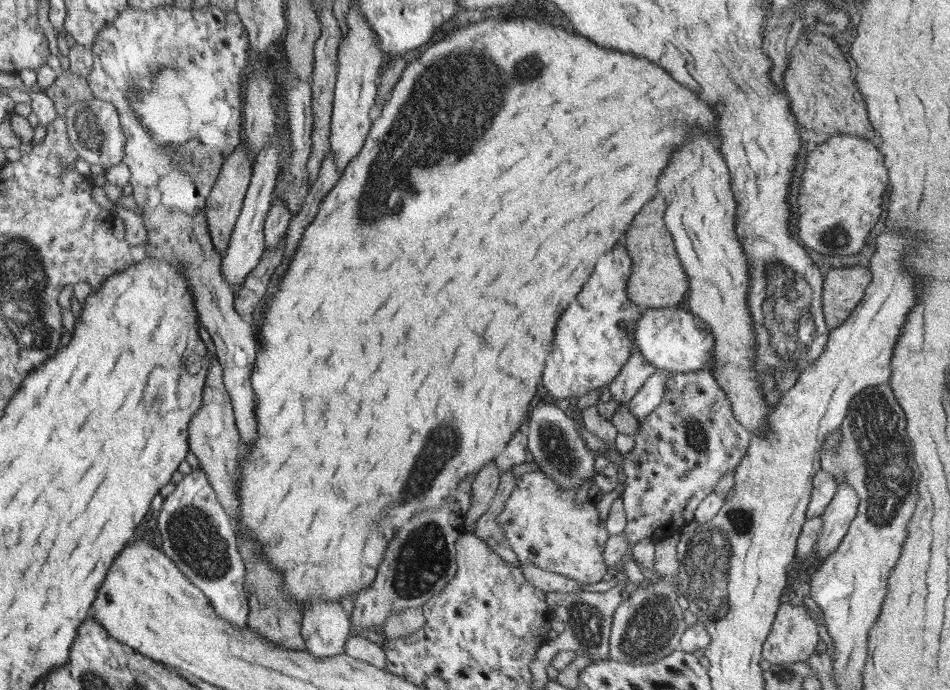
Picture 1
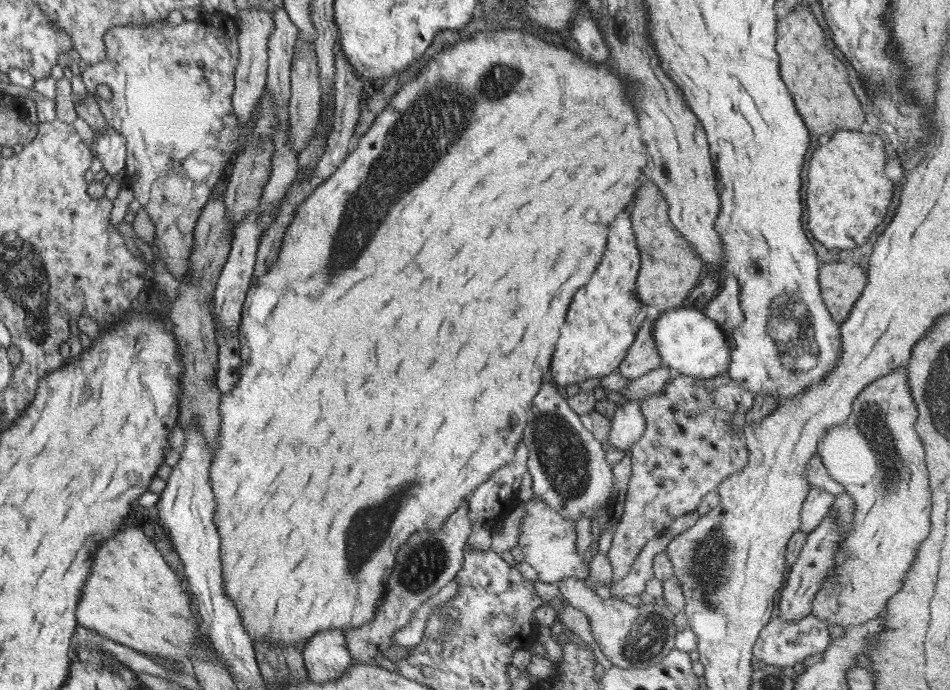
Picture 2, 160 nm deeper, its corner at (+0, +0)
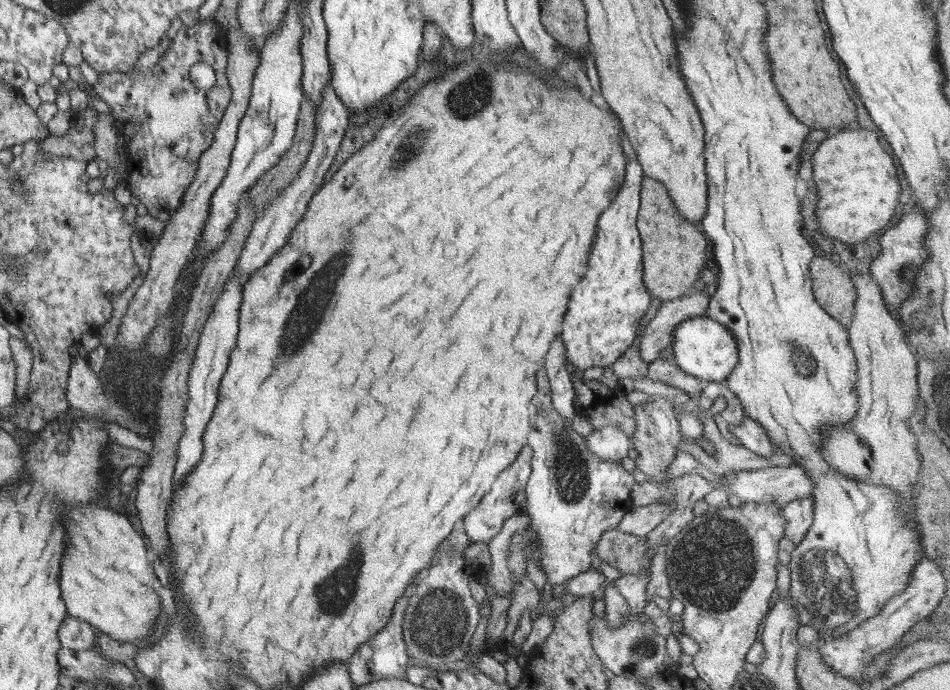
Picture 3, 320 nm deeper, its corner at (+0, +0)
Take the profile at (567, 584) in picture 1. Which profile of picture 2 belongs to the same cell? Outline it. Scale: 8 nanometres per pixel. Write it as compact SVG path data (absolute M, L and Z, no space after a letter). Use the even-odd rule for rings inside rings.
M565 577L555 584L568 604L579 610L582 619L589 622L591 637L612 665L622 669L655 665L674 648L676 631L669 622L675 612L665 610L661 602L630 606L619 598L602 598L589 585L587 588L584 580L574 577Z

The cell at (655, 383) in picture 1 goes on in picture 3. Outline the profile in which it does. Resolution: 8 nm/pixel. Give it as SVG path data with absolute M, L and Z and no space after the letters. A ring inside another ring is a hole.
M604 426L584 437L585 446L593 456L601 460L618 461L629 450L631 440L614 426Z

